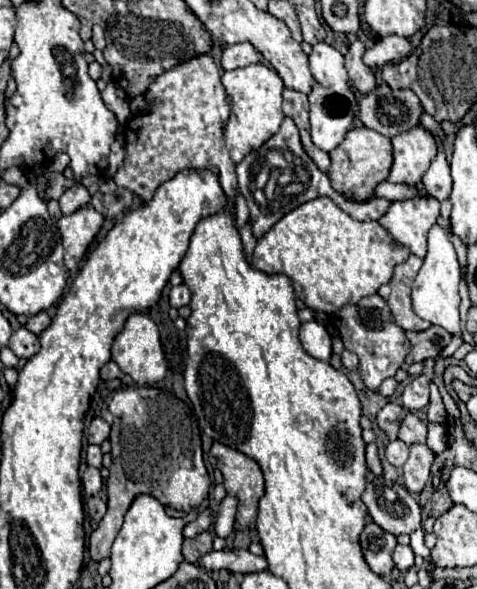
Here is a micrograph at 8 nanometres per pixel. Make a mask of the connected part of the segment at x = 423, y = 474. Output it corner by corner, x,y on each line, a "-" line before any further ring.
413,444
409,460
403,464
403,484
409,492
421,492
429,480
433,452
425,444

